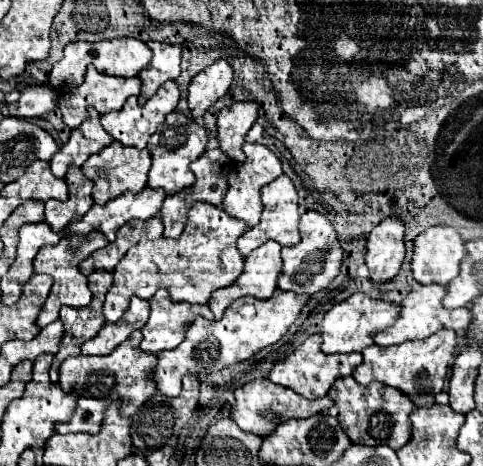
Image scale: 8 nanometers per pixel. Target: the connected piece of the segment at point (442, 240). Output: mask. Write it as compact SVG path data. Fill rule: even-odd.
M447 224L431 226L415 238L413 278L421 284L449 284L459 274L463 258L465 242L457 228Z

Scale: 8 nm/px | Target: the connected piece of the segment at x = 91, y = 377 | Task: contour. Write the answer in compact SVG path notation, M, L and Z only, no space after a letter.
M141 330L133 332L129 340L119 344L113 354L109 356L75 356L67 358L59 368L59 382L63 390L75 390L77 392L77 408L69 422L57 424L57 434L69 434L69 432L87 432L97 434L103 422L103 412L113 400L121 400L121 414L133 416L143 402L147 402L155 394L155 380L151 378L151 372L155 372L157 356L147 354L139 348L141 342Z

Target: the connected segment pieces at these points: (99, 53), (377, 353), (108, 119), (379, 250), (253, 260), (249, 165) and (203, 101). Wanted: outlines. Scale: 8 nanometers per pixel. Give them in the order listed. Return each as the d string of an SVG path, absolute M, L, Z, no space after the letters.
M115 38L115 40L101 40L101 42L69 42L65 46L65 56L53 66L49 72L49 84L57 88L57 92L67 92L81 84L85 68L89 64L95 64L99 72L107 72L111 76L137 76L145 64L149 64L153 52L149 52L149 46L143 40L137 38Z
M441 330L429 336L427 340L415 340L415 342L403 342L389 348L377 348L377 344L365 348L363 352L363 364L359 364L353 372L353 378L359 384L369 384L373 380L389 384L401 392L405 392L415 406L431 406L435 402L435 396L443 390L447 368L451 364L453 352L459 344L459 334Z
M167 80L147 104L141 106L139 100L137 100L137 96L129 96L129 100L125 102L125 106L123 106L119 112L103 114L103 116L101 116L101 124L103 124L103 128L105 128L115 140L123 142L125 146L145 148L147 142L149 142L149 136L165 122L165 116L177 108L179 98L181 98L181 92L179 92L179 88L177 88L177 82L175 82L175 80Z
M399 216L383 218L367 238L367 266L371 280L391 280L405 260L405 222Z
M271 240L261 244L261 248L255 248L245 258L243 274L229 288L221 288L211 294L209 308L213 310L215 318L221 318L225 308L241 296L255 296L259 300L271 298L277 288L279 274L281 274L281 244Z
M245 142L243 144L243 152L245 152L245 162L243 166L233 166L229 176L227 176L227 182L229 182L229 190L223 198L223 210L243 222L247 222L249 228L253 228L257 222L259 222L259 216L261 216L261 188L269 182L273 182L279 174L283 174L281 170L281 160L263 144L249 144Z
M215 60L203 72L199 72L189 86L189 108L195 118L203 116L233 82L233 68L227 60Z

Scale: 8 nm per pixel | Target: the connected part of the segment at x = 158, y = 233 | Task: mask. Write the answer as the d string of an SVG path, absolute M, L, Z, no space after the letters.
M151 218L151 220L145 220L145 238L147 240L155 240L155 238L161 238L163 236L163 224L159 218Z

